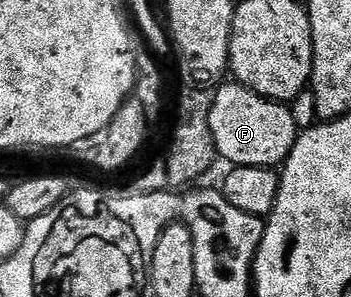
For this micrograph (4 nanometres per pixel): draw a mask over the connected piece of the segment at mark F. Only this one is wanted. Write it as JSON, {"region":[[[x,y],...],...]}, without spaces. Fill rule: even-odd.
{"region":[[[237,81],[223,82],[208,104],[210,128],[219,156],[235,167],[277,168],[286,158],[300,134],[289,106],[265,99]]]}

